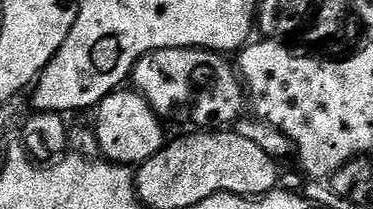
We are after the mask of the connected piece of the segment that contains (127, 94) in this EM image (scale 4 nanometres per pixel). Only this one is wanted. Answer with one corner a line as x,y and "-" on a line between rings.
118,89
112,91
95,108
97,123
95,130
99,137
99,149
110,163
121,163
124,167
136,168
159,153
167,142
162,116
137,91

